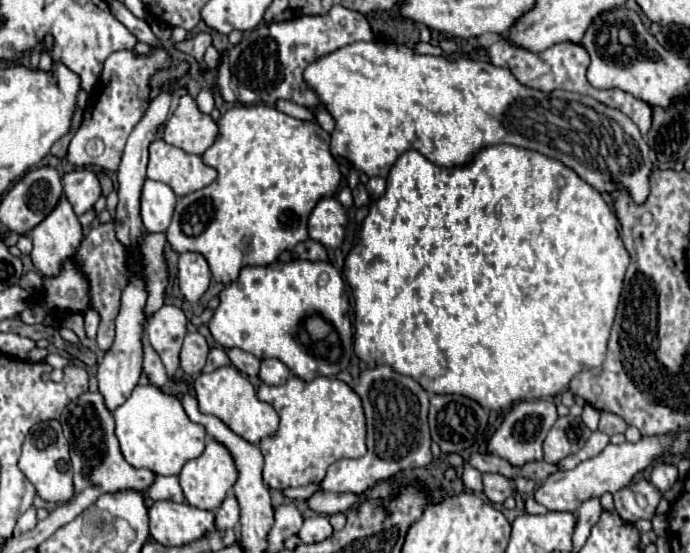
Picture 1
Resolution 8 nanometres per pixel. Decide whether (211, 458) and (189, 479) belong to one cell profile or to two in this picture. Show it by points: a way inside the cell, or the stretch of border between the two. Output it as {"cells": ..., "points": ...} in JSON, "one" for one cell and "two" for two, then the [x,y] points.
{"cells":"one","points":[[194,472],[185,475]]}

